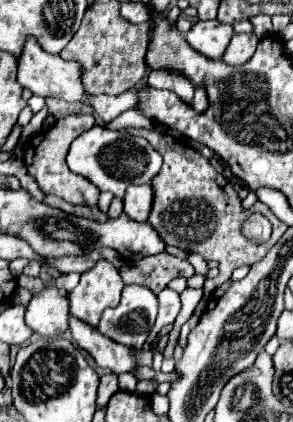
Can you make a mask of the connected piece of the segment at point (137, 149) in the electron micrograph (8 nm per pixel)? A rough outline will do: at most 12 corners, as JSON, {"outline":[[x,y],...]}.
{"outline":[[94,125],[68,167],[122,199],[152,181],[162,155],[142,137]]}

